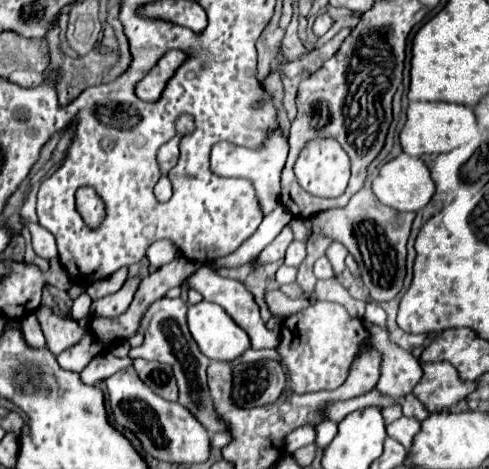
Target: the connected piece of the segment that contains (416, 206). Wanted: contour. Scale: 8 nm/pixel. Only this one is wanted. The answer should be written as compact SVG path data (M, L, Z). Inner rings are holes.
M399 154L379 170L373 192L383 204L399 212L417 212L431 200L435 184L419 158Z

